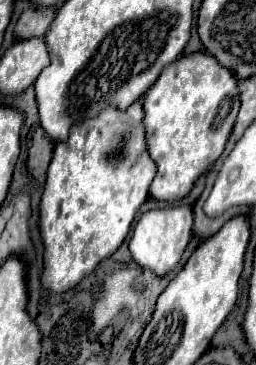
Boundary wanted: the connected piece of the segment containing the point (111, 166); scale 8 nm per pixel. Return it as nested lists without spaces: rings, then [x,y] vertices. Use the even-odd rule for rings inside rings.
[[[137,100],[125,112],[105,108],[97,118],[85,120],[71,128],[67,142],[57,142],[53,160],[47,170],[47,182],[39,204],[39,232],[45,246],[43,252],[43,292],[61,294],[75,288],[97,264],[109,258],[125,240],[139,206],[149,196],[149,184],[155,178],[155,162],[151,160],[145,144],[143,104]]]

